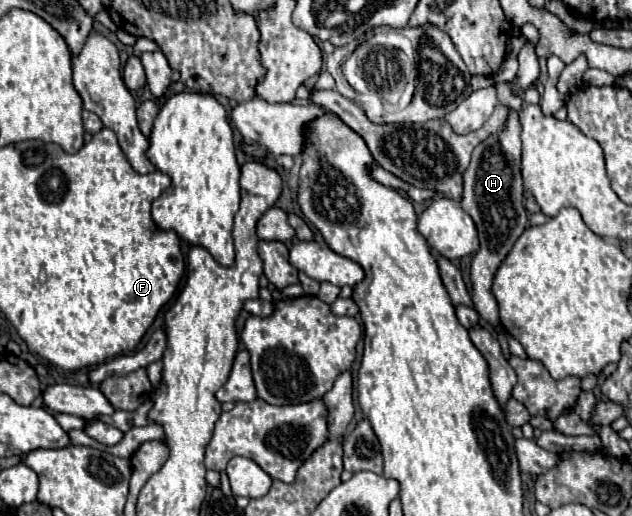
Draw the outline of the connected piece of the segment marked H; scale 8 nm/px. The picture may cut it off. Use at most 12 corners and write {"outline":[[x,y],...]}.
{"outline":[[520,123],[472,153],[462,207],[480,249],[474,307],[498,315],[492,281],[528,227]]}

